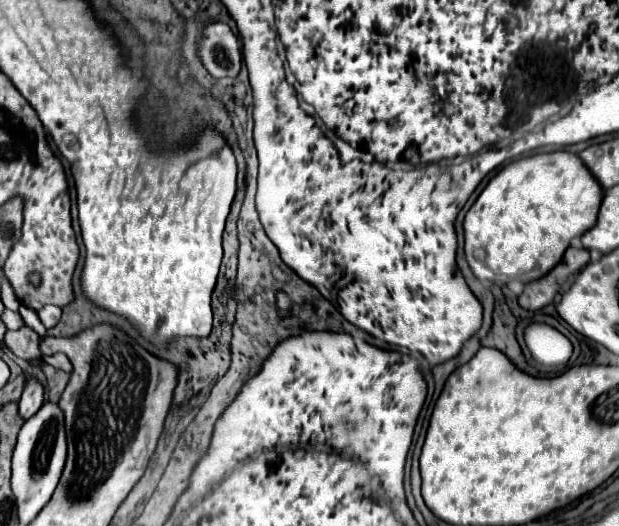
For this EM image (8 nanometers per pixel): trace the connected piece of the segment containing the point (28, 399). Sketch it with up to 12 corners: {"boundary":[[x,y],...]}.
{"boundary":[[25,384],[19,414],[29,420],[43,406],[43,386]]}

